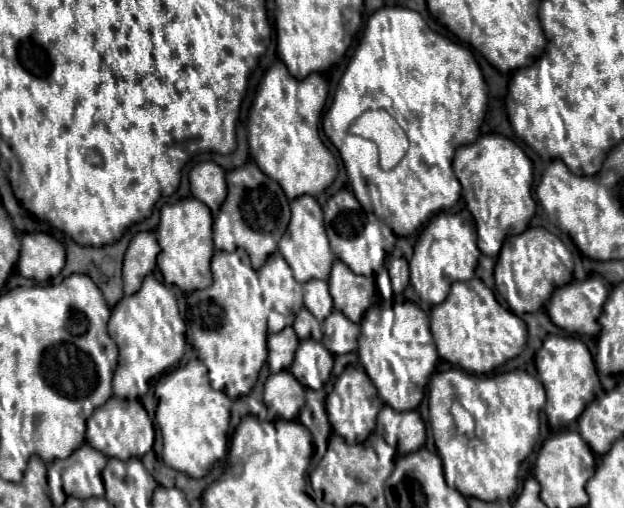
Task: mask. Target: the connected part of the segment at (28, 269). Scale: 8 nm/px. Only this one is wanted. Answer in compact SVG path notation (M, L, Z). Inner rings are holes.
M25 233L17 271L39 283L57 277L65 265L65 247L47 233Z

